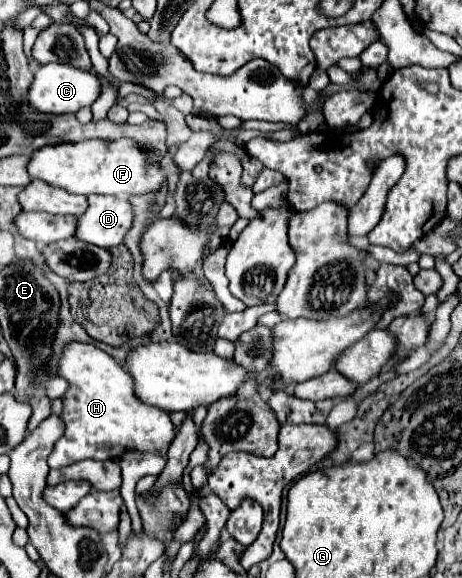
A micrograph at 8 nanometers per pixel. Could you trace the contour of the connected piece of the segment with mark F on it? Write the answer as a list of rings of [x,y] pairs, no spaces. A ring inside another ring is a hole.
[[[88,139],[82,143],[60,143],[46,145],[34,151],[28,173],[34,179],[44,179],[54,187],[62,187],[76,195],[116,195],[116,197],[132,197],[132,195],[148,195],[158,193],[166,183],[166,175],[160,163],[150,163],[146,153],[132,139],[118,141],[102,141]]]

